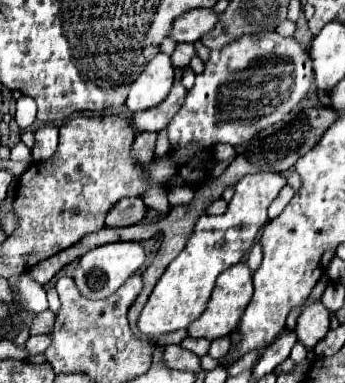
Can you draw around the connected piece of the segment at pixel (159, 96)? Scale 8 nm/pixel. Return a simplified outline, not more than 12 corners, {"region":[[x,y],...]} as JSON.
{"region":[[160,53],[132,83],[128,111],[158,105],[170,93],[174,67]]}

